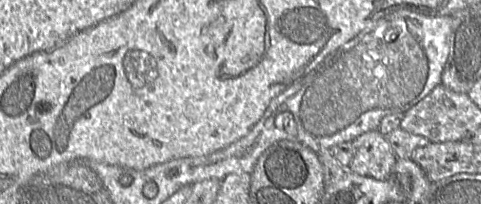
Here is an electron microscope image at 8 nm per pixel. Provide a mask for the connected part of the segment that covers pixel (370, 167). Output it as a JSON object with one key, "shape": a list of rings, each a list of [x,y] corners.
{"shape":[[[378,129],[365,132],[351,142],[353,157],[349,170],[381,181],[393,173],[397,159],[385,136]]]}

